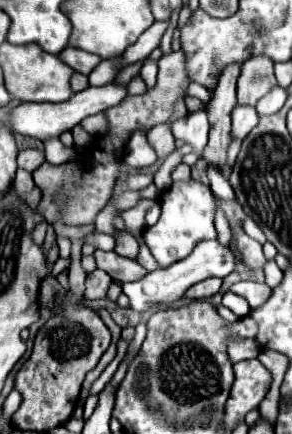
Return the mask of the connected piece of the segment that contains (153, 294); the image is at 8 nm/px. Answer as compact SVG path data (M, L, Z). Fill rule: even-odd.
M201 241L193 249L193 253L189 257L185 257L183 261L177 261L165 269L151 271L139 281L123 283L123 293L129 297L131 307L135 311L145 311L151 305L173 303L177 299L181 299L191 285L195 285L203 279L209 279L209 277L227 277L233 269L235 269L235 253L231 251L231 247L225 247L219 241Z

